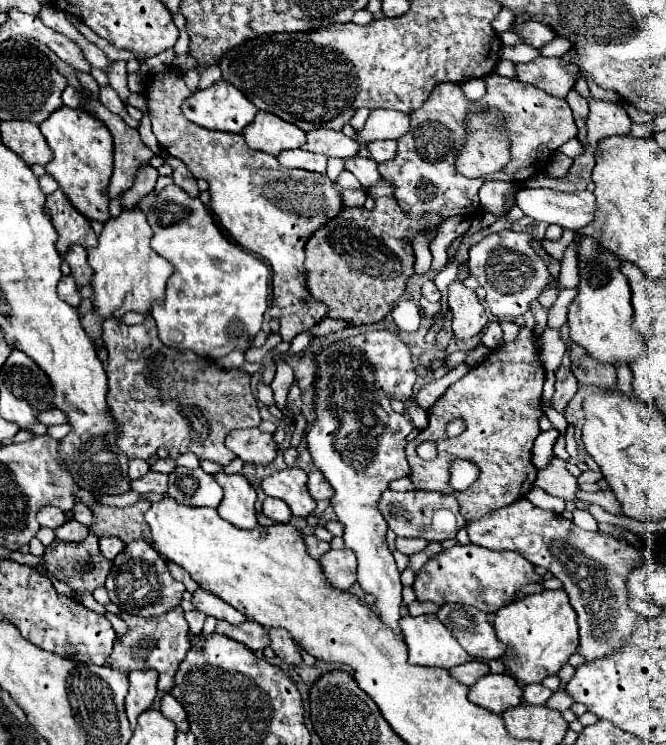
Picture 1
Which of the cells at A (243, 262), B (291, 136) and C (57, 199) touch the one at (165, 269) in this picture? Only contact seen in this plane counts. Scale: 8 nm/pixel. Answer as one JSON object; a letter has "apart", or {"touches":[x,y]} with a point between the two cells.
{"A":{"touches":[157,254]},"B":"apart","C":{"touches":[95,245]}}

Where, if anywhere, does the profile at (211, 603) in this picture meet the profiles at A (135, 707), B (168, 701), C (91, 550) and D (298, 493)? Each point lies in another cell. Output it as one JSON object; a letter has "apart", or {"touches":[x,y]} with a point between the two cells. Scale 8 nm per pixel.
{"A":"apart","B":"apart","C":"apart","D":"apart"}

